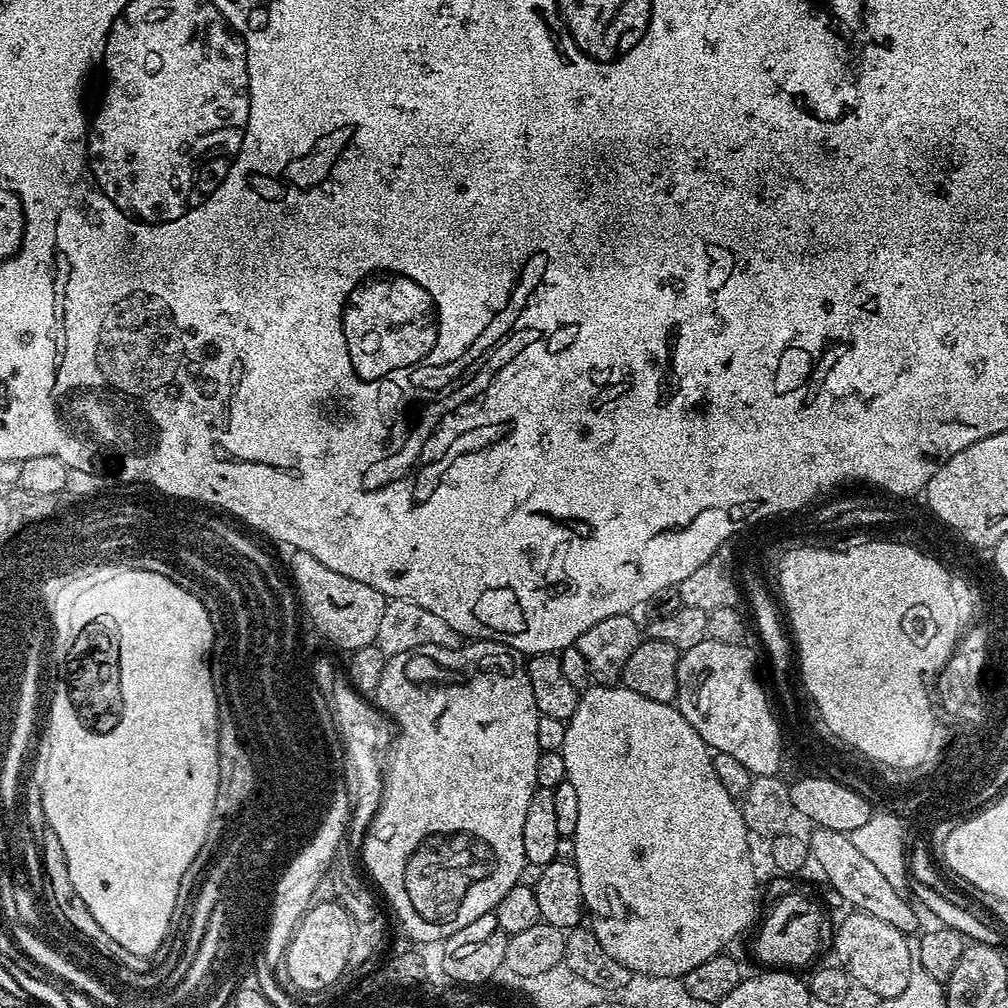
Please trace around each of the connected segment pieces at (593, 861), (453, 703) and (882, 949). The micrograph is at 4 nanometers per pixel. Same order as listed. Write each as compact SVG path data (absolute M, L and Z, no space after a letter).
M592 686L592 689L581 695L574 714L566 721L566 742L562 749L569 782L578 794L578 830L575 834L575 865L578 878L582 882L582 898L585 909L593 916L590 927L596 933L598 942L602 942L602 950L614 958L614 962L622 962L632 973L654 975L666 982L683 978L694 966L702 966L710 958L721 955L724 948L735 936L740 936L748 927L755 925L756 916L756 872L752 869L752 860L748 857L748 840L750 833L740 813L740 805L730 794L726 794L726 786L718 782L718 774L714 774L712 765L713 753L706 741L696 733L694 726L686 722L680 709L672 704L650 702L650 698L642 698L642 694L634 694L634 690L623 686Z
M493 640L468 642L458 648L418 646L414 650L406 650L406 654L388 657L382 670L382 682L378 682L374 700L380 712L397 729L400 727L400 737L398 735L395 737L394 747L390 752L392 761L388 764L388 770L386 766L386 771L383 773L380 805L364 836L362 847L364 864L368 867L369 874L376 879L377 886L384 891L389 906L396 911L396 916L400 919L405 934L409 936L407 938L409 941L446 938L462 930L462 926L470 926L474 918L495 913L498 902L502 902L506 890L520 883L522 866L526 863L522 850L522 825L526 823L526 806L530 806L532 793L537 789L536 771L541 753L538 746L538 718L541 714L534 702L534 690L530 687L528 670L525 661L517 653L507 648L505 644Z
M853 911L841 922L834 936L837 963L855 985L860 985L877 999L897 997L906 988L914 958L909 952L907 935L880 918Z

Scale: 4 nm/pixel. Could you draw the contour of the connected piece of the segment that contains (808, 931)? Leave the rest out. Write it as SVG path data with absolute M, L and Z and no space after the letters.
M784 896L768 912L768 917L758 924L756 956L764 966L779 966L784 970L800 970L820 952L824 944L824 931L828 924L820 908L808 896Z

